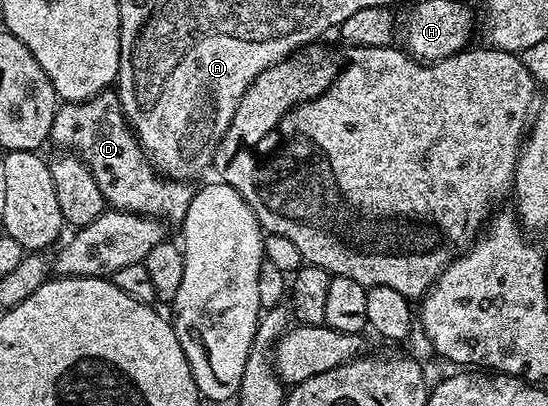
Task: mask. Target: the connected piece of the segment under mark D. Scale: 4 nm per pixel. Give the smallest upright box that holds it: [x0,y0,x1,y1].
[49,92,194,224]

